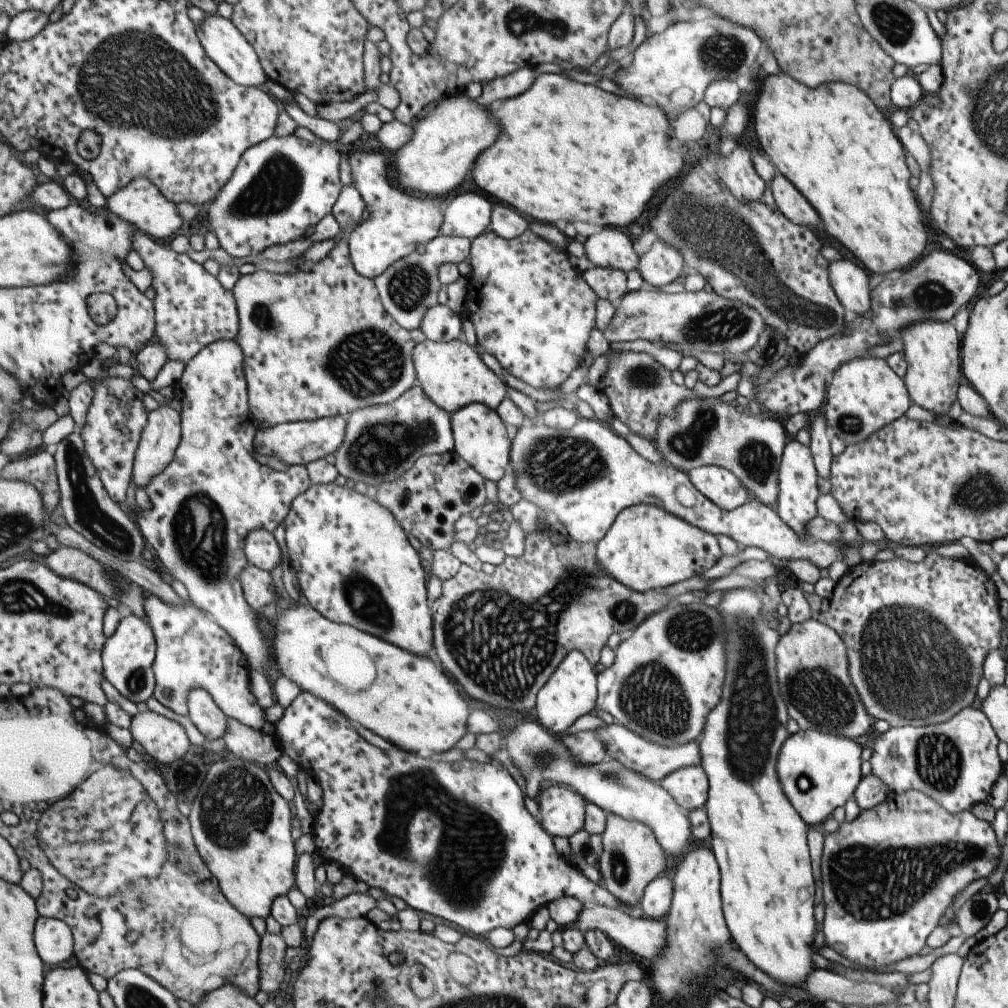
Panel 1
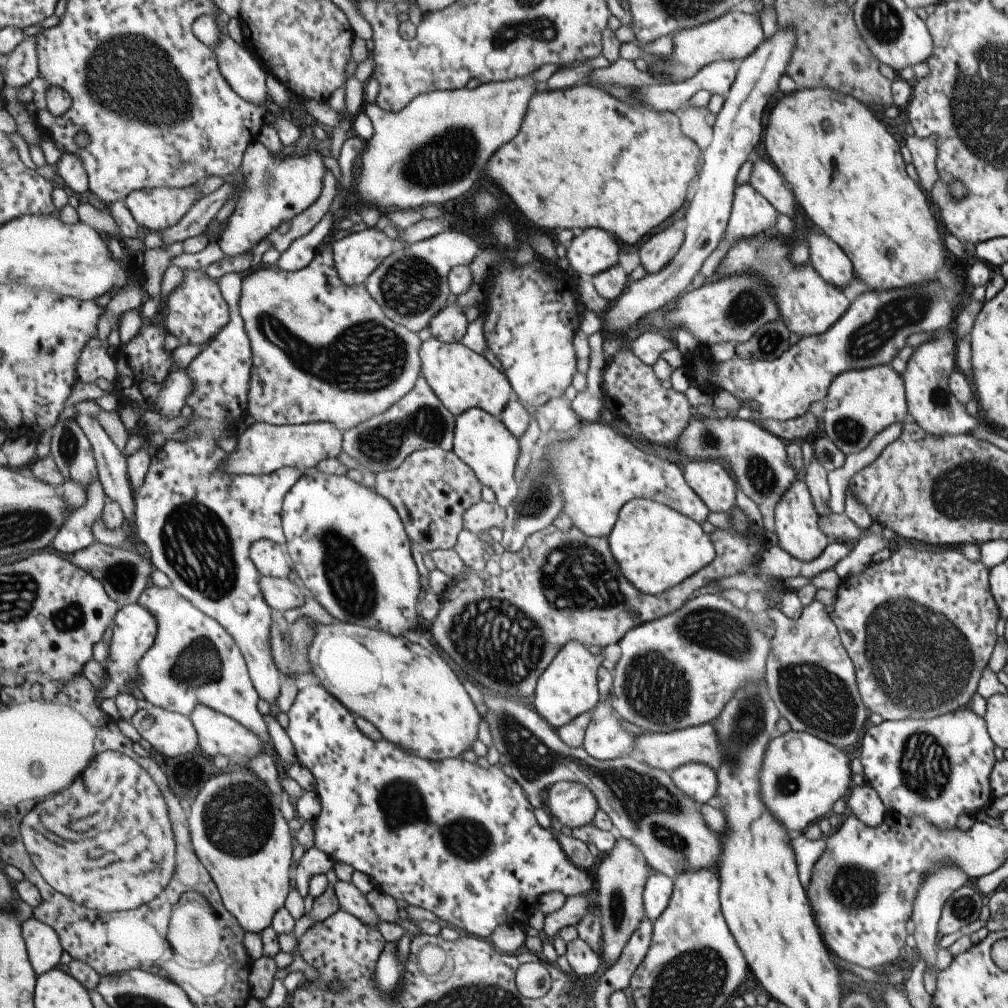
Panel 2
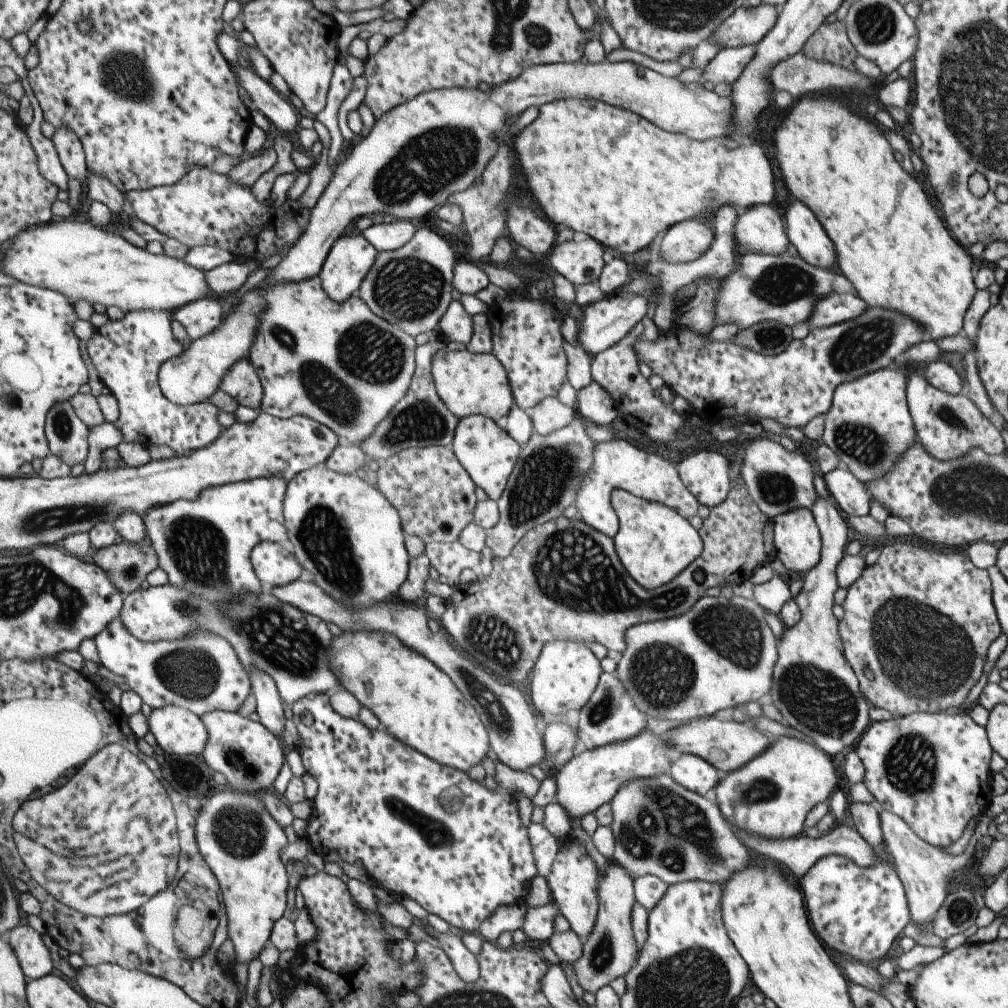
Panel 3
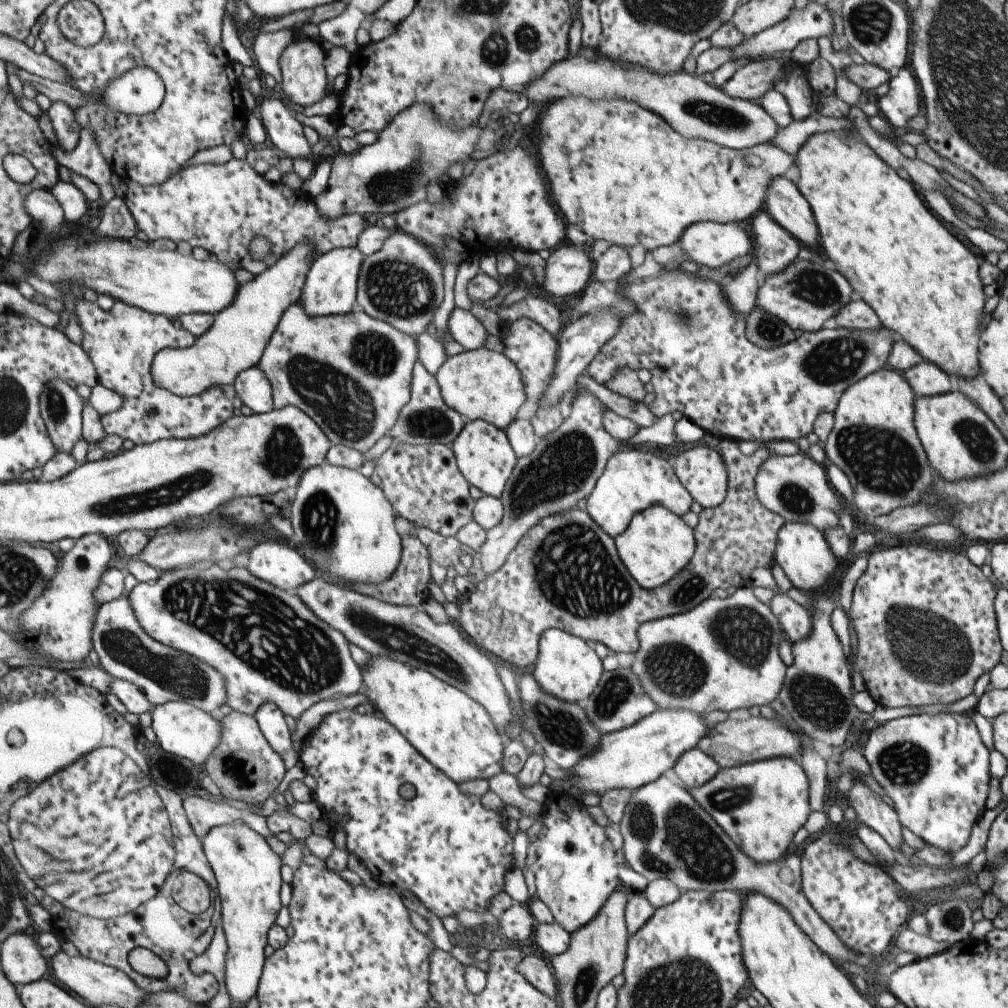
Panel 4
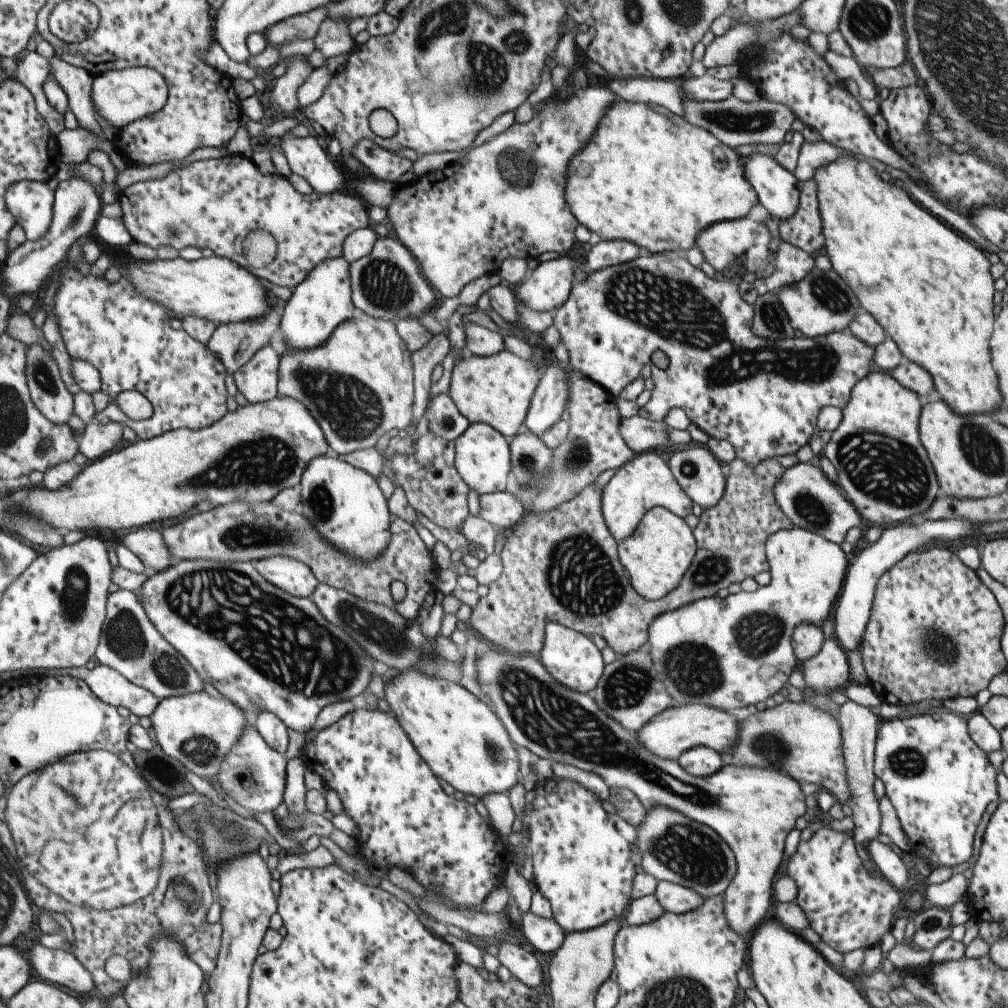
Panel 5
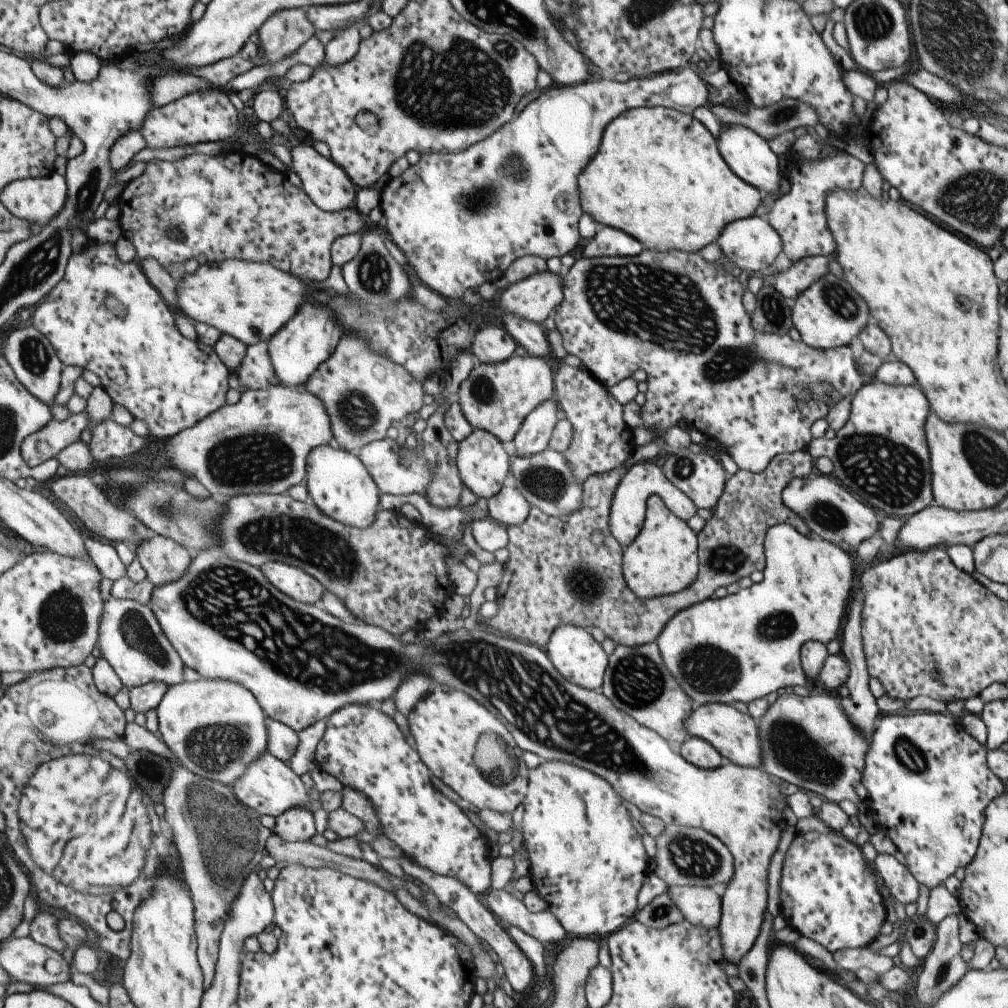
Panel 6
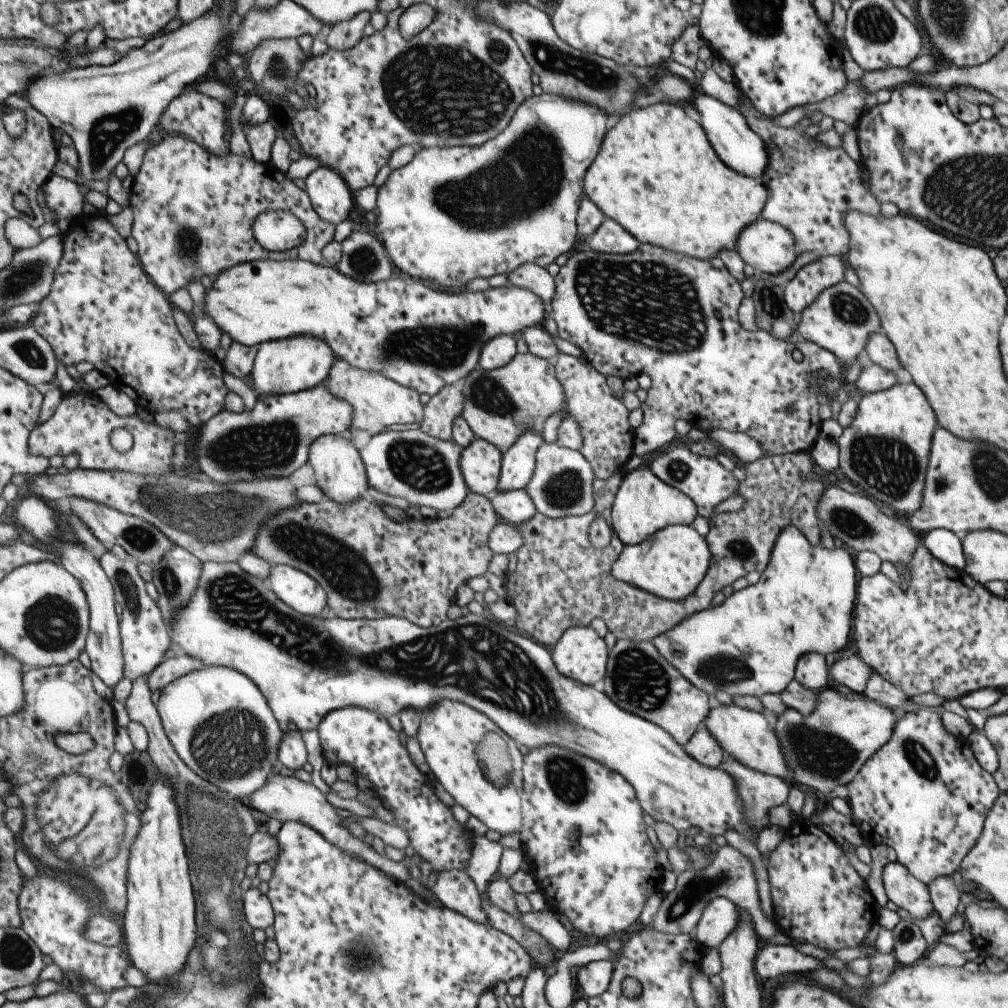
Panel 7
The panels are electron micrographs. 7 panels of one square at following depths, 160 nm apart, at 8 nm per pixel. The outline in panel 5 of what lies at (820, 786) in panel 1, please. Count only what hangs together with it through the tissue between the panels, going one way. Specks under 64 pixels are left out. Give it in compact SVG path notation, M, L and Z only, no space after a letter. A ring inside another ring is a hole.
M492 645L481 646L482 656L475 659L481 690L489 696L495 707L496 717L506 728L510 740L524 746L539 758L549 762L570 764L581 770L591 770L603 778L614 790L631 791L642 804L650 809L660 804L685 815L687 819L712 828L731 849L736 860L736 873L724 890L722 907L728 925L734 933L748 940L754 928L771 915L773 904L771 880L783 858L783 842L787 833L794 828L799 816L806 816L808 810L800 783L776 768L722 765L717 772L704 777L694 777L685 772L676 761L665 760L646 751L636 739L634 732L625 730L610 716L605 716L588 693L578 693L559 684L543 668L534 655L515 655Z

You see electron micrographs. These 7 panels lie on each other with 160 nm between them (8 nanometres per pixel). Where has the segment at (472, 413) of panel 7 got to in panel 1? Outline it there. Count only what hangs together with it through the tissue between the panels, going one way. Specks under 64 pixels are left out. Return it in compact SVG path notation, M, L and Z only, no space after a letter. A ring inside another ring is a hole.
M462 338L449 342L424 339L415 344L411 358L417 385L435 406L449 414L469 403L481 403L494 411L506 396L506 385L485 366L474 347Z

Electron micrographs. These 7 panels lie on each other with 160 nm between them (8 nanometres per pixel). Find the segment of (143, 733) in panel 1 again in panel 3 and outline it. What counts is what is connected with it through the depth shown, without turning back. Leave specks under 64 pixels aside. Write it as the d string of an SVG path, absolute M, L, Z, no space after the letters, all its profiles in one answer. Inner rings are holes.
M167 705L152 709L147 731L161 750L169 754L199 755L203 750L207 731L199 717L183 707Z

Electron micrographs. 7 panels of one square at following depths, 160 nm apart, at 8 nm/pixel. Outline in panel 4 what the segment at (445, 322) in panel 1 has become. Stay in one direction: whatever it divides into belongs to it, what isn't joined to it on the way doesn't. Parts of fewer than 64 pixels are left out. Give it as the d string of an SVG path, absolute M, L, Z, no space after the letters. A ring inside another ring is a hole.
M455 304L453 310L449 312L446 325L453 341L457 342L464 351L483 348L488 333L469 310Z

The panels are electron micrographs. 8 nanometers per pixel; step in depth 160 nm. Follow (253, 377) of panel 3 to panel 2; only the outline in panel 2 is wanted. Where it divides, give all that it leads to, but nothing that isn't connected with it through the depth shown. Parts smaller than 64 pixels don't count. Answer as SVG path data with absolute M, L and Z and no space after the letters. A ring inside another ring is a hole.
M225 273L217 281L223 300L230 310L229 322L195 355L187 365L187 374L192 378L185 404L191 408L189 421L182 427L185 438L167 439L160 449L150 455L150 463L143 484L134 494L132 534L137 536L149 550L153 569L163 572L171 582L171 588L188 600L205 616L215 619L227 631L245 661L249 678L259 699L270 704L275 712L278 695L279 674L269 648L270 608L265 604L258 587L260 574L248 557L249 545L256 540L273 537L280 539L283 531L280 523L282 500L285 493L302 475L297 468L282 467L260 475L230 475L220 471L219 466L228 456L217 447L217 439L224 435L235 420L236 409L246 413L246 398L251 368L250 344L237 310L240 295L239 273Z

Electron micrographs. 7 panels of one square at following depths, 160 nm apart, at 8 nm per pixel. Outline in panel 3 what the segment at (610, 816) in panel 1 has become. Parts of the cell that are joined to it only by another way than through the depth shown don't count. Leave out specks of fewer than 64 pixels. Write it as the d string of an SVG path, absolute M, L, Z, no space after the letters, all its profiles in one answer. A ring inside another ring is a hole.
M608 864L600 874L597 885L598 909L591 932L582 943L582 955L571 963L579 986L594 993L617 976L623 976L633 965L638 954L631 928L634 888L632 878L619 864Z

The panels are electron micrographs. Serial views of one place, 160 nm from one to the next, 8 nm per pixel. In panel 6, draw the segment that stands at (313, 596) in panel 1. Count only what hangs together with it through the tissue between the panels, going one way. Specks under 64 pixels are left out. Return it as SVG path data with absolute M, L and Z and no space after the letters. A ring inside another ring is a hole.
M328 444L312 448L306 458L305 476L309 498L319 512L351 528L364 529L373 524L381 494L355 454Z

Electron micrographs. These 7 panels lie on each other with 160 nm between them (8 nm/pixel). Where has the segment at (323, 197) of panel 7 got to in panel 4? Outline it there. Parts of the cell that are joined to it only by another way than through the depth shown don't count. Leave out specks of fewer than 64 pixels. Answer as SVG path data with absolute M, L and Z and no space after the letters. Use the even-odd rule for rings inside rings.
M263 98L259 104L258 118L273 146L283 154L287 153L289 159L303 157L315 159L317 162L317 157L303 136L302 125L280 100Z

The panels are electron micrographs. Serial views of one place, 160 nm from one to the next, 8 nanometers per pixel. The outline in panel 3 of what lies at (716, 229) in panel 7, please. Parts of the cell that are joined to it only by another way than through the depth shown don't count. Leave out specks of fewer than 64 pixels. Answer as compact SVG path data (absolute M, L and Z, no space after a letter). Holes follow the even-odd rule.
M589 98L581 100L559 99L543 103L538 107L537 117L530 124L523 127L518 135L513 136L511 141L513 154L518 157L521 172L525 176L525 180L527 180L527 188L529 188L533 200L543 210L543 214L545 214L549 222L553 226L563 225L572 231L584 232L602 245L619 250L621 254L633 254L637 250L645 248L659 234L659 230L671 227L672 224L678 223L679 221L704 218L705 213L713 216L719 206L725 204L725 202L734 204L738 211L756 204L772 204L779 190L773 182L771 162L769 162L763 150L755 142L743 141L741 145L729 148L719 138L698 141L681 133L669 134L669 131L659 130L657 126L653 126L651 122L647 122L645 118L639 116L637 113Z

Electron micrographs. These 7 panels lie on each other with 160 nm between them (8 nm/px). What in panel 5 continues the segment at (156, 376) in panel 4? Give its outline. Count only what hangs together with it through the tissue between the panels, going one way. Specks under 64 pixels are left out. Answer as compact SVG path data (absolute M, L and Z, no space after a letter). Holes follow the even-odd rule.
M268 294L270 309L266 312L264 324L261 321L243 321L227 324L218 324L211 336L204 344L209 352L212 352L222 364L227 375L232 375L238 368L241 368L262 346L269 345L271 334L275 334L279 328L280 314L282 313L284 301L279 297Z

